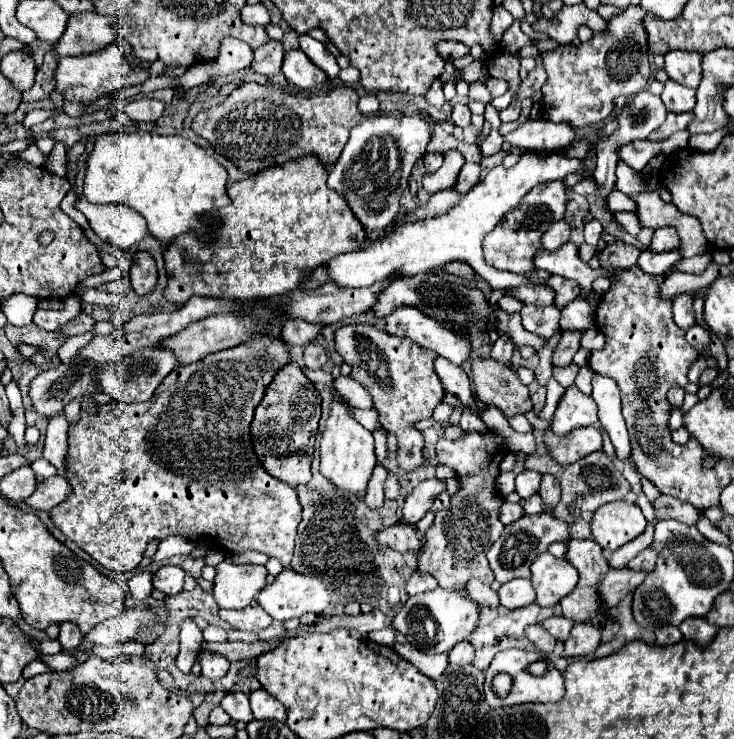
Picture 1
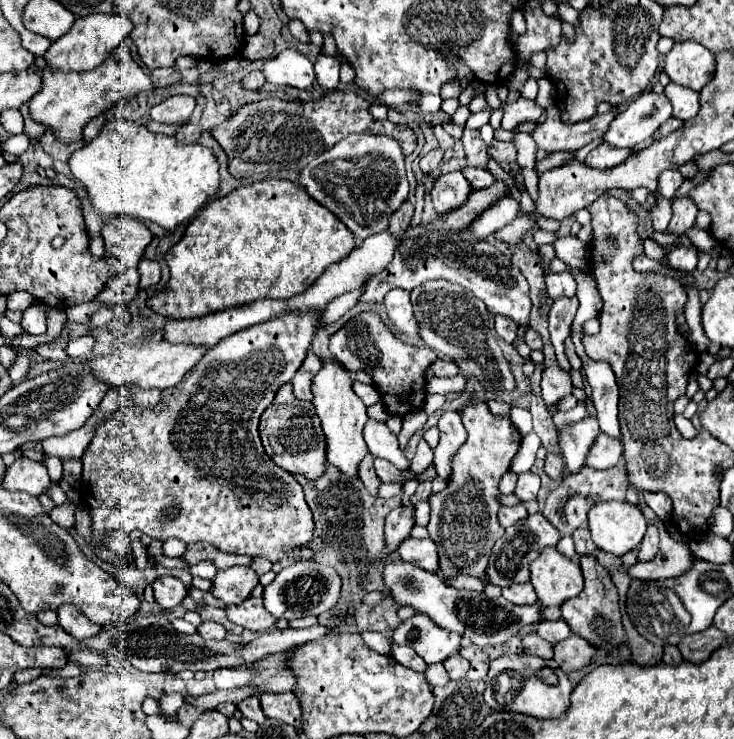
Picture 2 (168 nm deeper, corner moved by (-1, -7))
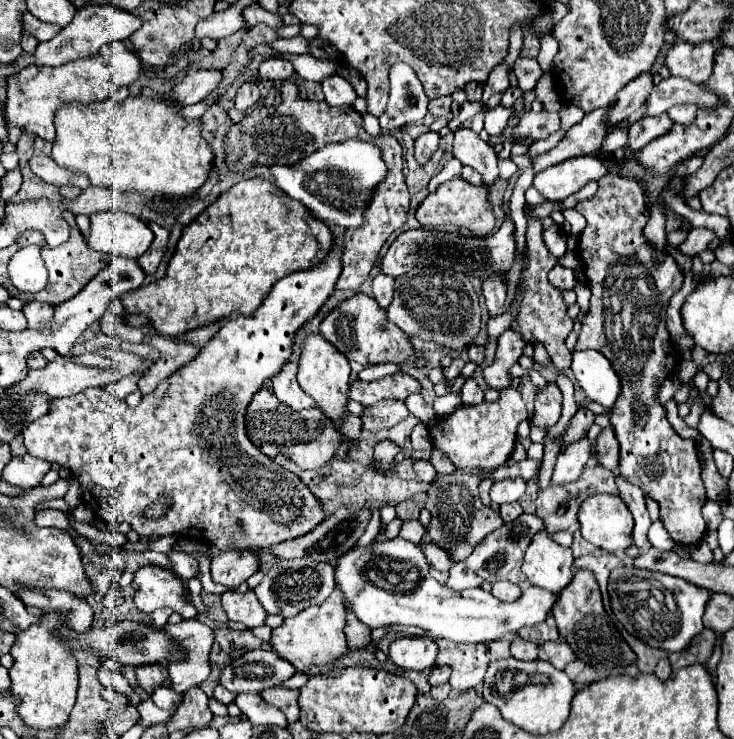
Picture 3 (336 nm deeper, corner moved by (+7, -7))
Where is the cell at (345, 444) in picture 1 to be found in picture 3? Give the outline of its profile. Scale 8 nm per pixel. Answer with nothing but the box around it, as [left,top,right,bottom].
[298,335,350,431]

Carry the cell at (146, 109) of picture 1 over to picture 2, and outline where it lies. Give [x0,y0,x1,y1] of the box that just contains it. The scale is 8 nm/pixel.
[148,95,196,123]

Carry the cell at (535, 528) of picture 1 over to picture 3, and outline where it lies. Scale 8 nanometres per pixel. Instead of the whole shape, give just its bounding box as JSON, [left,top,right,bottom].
[466,513,544,589]

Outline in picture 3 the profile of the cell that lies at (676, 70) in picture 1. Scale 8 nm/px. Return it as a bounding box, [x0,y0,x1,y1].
[666,41,714,83]

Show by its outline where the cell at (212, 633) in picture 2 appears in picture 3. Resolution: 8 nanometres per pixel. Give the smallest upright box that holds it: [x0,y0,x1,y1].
[164,619,214,695]

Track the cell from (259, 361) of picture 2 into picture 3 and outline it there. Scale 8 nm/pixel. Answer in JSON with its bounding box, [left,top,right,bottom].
[22,245,340,551]

